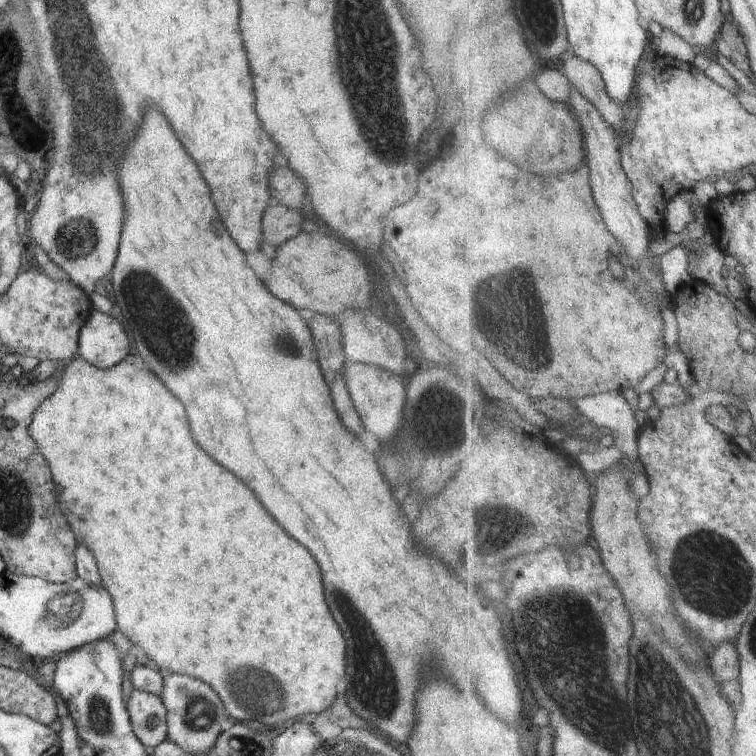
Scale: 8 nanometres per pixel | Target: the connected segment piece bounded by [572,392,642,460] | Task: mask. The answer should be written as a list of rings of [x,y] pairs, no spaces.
[[[606,392],[598,396],[572,400],[586,419],[600,427],[608,427],[613,433],[624,438],[615,439],[615,447],[626,453],[631,460],[638,460],[638,436],[642,424],[638,420],[638,408],[634,408],[622,392]]]

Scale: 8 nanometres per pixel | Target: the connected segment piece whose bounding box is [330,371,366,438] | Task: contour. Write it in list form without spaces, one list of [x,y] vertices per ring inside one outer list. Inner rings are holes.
[[[342,371],[336,374],[336,378],[332,380],[332,398],[334,398],[334,408],[342,420],[342,424],[352,432],[356,434],[356,438],[360,438],[363,432],[366,432],[359,414],[356,412],[348,390],[346,390],[346,382],[342,378]]]

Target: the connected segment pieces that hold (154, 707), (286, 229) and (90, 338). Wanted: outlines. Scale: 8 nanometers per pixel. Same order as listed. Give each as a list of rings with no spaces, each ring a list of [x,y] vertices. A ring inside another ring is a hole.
[[[133,689],[127,709],[136,738],[149,751],[167,739],[167,710],[161,697]]]
[[[281,204],[270,206],[262,216],[266,242],[274,248],[298,236],[300,226],[302,226],[302,214],[298,210],[288,210]]]
[[[94,309],[79,330],[78,355],[102,370],[124,361],[130,350],[130,336],[114,316]]]

